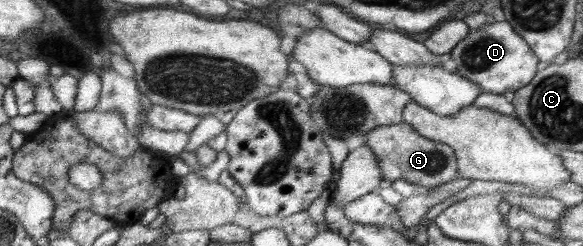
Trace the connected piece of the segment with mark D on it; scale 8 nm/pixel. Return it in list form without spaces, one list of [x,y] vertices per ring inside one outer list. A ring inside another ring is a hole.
[[[506,20],[489,22],[477,31],[470,30],[468,36],[450,53],[457,64],[456,73],[479,84],[485,93],[514,93],[529,84],[542,66],[529,44],[517,35]]]

